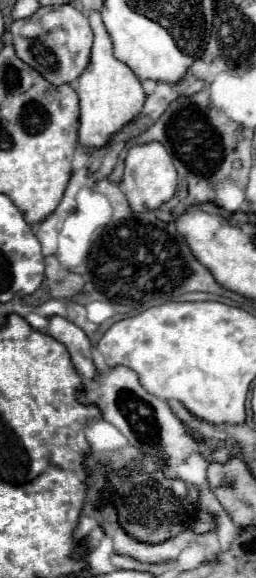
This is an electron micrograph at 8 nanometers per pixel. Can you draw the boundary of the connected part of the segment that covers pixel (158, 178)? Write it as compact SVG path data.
M161 142L131 146L125 158L125 174L119 186L125 192L133 212L155 210L161 204L165 204L175 194L175 188L177 188L177 170L173 166L173 158L167 152L167 148Z

